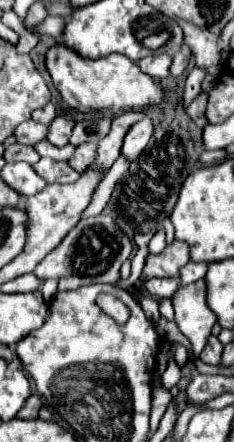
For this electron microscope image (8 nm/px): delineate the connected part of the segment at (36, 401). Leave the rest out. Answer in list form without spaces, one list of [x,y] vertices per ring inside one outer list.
[[[29,396],[29,400],[25,402],[23,410],[21,410],[17,416],[19,416],[19,418],[23,418],[23,420],[33,420],[33,418],[37,418],[37,416],[39,416],[41,406],[43,406],[43,402],[41,402],[41,398],[39,398],[39,396]]]

